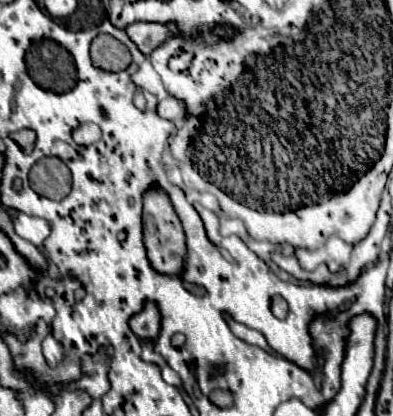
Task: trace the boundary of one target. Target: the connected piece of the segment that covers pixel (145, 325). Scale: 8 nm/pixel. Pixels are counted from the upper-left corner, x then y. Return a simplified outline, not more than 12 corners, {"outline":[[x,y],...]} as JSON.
{"outline":[[154,303],[130,317],[132,333],[154,341],[160,331],[160,311]]}

